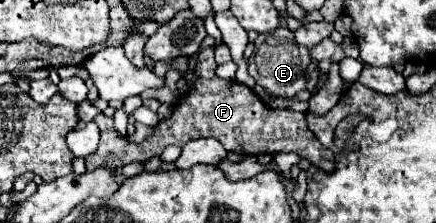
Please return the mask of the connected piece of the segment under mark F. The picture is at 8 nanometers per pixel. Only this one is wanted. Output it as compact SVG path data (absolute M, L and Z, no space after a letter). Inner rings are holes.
M206 48L198 56L196 74L198 80L194 86L180 98L178 106L174 108L174 118L168 118L156 126L156 134L146 138L144 142L136 144L130 142L128 136L120 136L114 128L112 118L98 114L94 122L98 124L102 136L100 146L94 154L86 156L86 170L94 170L100 166L122 168L128 162L146 162L152 156L160 156L168 144L184 146L188 140L196 138L216 138L228 152L238 152L242 156L258 156L258 154L272 154L272 152L296 152L302 158L310 160L314 166L332 172L334 170L334 152L316 140L316 136L306 126L306 114L296 110L272 110L268 108L252 88L246 84L238 84L232 80L222 80L216 76L214 66L214 48Z

